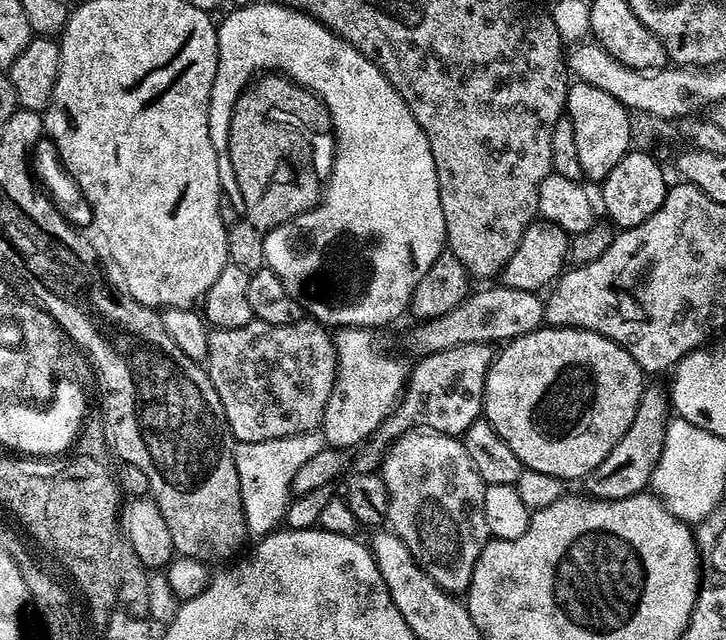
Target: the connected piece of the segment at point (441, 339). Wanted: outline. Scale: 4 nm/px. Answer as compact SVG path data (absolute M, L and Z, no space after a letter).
M503 286L473 291L450 314L417 323L416 329L405 338L404 344L416 358L450 350L463 344L503 345L522 334L530 334L545 323L544 300L540 292L510 290Z

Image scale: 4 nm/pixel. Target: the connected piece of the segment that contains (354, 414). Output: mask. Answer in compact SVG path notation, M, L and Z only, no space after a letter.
M337 328L334 332L336 342L336 381L330 394L330 402L326 402L322 431L325 445L329 448L349 450L357 444L363 445L382 426L382 422L390 416L401 403L410 380L410 368L407 368L396 356L391 356L376 341L377 333L371 328Z

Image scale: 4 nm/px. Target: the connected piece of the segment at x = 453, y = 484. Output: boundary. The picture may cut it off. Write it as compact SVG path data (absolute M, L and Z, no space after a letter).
M413 430L387 445L382 475L390 494L388 524L414 554L414 558L438 582L442 590L467 593L478 554L490 539L482 510L485 482L474 470L463 443L455 436Z

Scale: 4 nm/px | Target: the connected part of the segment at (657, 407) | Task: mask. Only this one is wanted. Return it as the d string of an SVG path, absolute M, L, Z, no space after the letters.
M645 387L634 414L634 422L630 422L630 430L622 434L622 438L604 461L589 476L583 477L583 491L597 500L621 500L633 496L635 492L645 491L649 487L654 466L662 454L669 419L670 400L665 389L663 392L660 388Z

